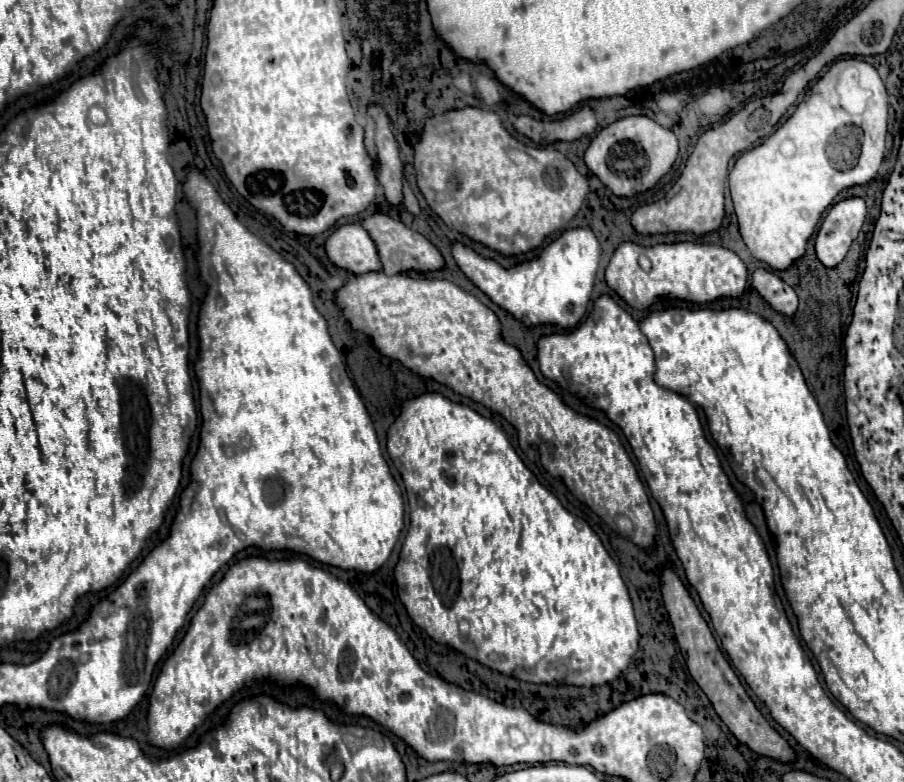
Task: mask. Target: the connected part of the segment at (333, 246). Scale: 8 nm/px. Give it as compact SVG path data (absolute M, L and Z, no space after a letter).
M346 223L338 227L326 239L324 249L332 265L346 269L354 275L382 269L374 241L358 223Z

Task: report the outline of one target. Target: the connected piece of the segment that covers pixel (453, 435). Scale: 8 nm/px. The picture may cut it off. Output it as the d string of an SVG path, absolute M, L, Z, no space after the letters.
M426 393L406 401L400 417L388 429L388 455L392 457L392 463L404 481L404 489L410 501L410 529L404 539L398 565L394 569L394 577L398 585L398 597L404 603L410 619L420 629L424 629L436 643L448 645L454 651L482 663L484 667L496 669L498 673L512 675L528 683L596 687L618 679L618 675L626 671L628 663L638 651L640 635L634 619L632 601L620 577L618 565L612 561L592 527L586 521L576 519L572 513L568 513L558 497L538 483L538 479L522 463L500 427L496 427L490 419L478 415L468 405L452 403L438 393Z

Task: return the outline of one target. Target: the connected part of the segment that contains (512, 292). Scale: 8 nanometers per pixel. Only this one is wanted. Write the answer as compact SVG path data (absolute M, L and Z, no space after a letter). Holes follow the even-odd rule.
M576 227L554 239L534 261L512 269L504 269L492 259L482 259L460 243L452 245L452 255L460 271L482 293L486 293L492 303L496 303L522 325L536 327L540 323L554 323L560 329L572 329L586 313L600 263L601 247L590 229ZM568 305L574 307L572 313L568 311Z

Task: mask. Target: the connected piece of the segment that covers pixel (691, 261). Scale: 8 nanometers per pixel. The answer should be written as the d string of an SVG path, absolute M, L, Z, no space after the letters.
M622 243L606 267L606 285L630 307L640 311L652 305L652 291L660 291L662 297L700 305L722 297L740 297L746 287L746 267L736 253L718 245L674 243L640 247L636 243Z

